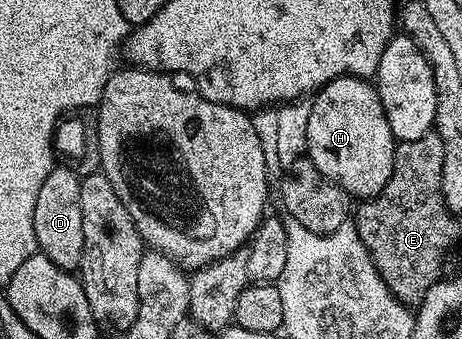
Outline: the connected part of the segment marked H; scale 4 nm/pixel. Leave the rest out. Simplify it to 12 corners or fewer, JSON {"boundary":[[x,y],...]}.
{"boundary":[[376,85],[312,95],[307,157],[354,199],[391,180],[397,142]]}

